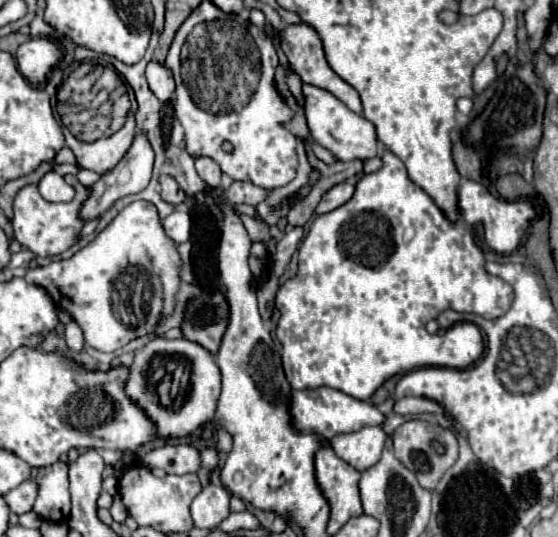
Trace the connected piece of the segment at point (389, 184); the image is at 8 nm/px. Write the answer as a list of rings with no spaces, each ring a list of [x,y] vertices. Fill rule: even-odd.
[[[386,152],[382,160],[384,160],[384,166],[378,172],[366,174],[356,184],[354,196],[346,204],[342,204],[342,208],[336,208],[334,212],[328,212],[326,216],[316,216],[314,218],[314,222],[310,226],[310,232],[308,232],[308,236],[304,238],[304,242],[300,244],[300,250],[298,250],[298,276],[288,280],[276,294],[276,308],[280,310],[276,336],[278,336],[280,344],[282,344],[284,374],[286,374],[286,380],[290,382],[290,386],[294,390],[328,386],[328,388],[336,388],[340,392],[346,392],[348,396],[354,396],[356,400],[370,400],[372,394],[376,392],[376,388],[382,386],[382,382],[388,380],[394,374],[404,374],[404,372],[408,372],[412,368],[422,368],[422,366],[466,368],[466,366],[474,364],[480,358],[482,346],[440,346],[440,336],[438,334],[428,334],[426,322],[432,320],[432,318],[438,318],[440,312],[446,312],[446,310],[472,312],[472,314],[480,314],[484,318],[498,318],[498,316],[506,314],[510,304],[512,304],[512,288],[510,288],[510,284],[506,284],[504,280],[500,280],[496,276],[490,276],[484,270],[484,254],[474,244],[472,230],[464,224],[464,220],[450,222],[446,218],[446,214],[438,208],[438,204],[420,186],[416,186],[408,178],[406,166],[394,154]],[[386,222],[390,226],[394,244],[386,244]]]

